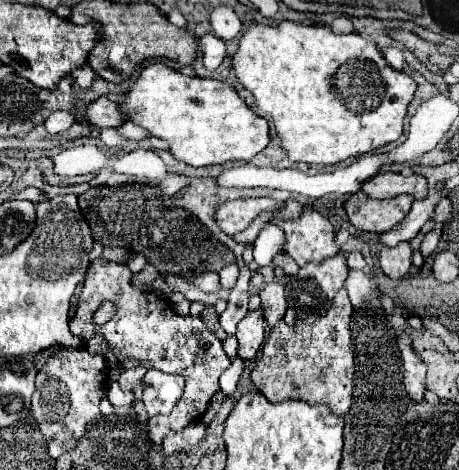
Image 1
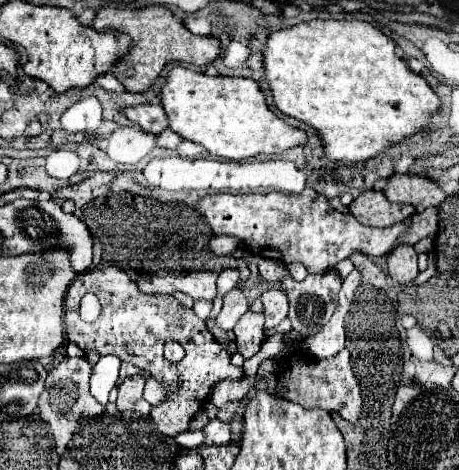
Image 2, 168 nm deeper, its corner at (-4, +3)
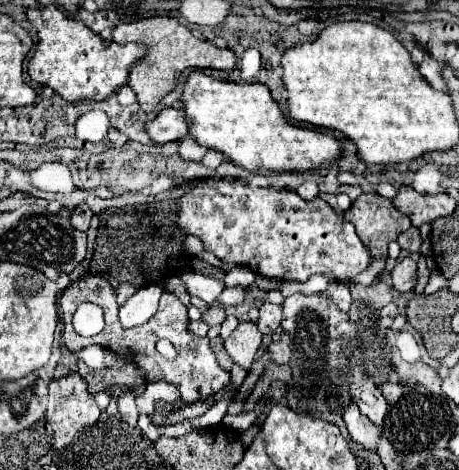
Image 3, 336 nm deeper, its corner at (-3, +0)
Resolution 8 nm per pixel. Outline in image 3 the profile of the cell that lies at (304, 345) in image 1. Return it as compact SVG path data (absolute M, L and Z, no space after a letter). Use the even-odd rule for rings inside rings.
M351 401L343 413L343 421L349 429L349 435L353 437L353 441L361 443L367 449L375 449L377 441L379 441L379 429L365 417L361 415L359 407L355 401Z

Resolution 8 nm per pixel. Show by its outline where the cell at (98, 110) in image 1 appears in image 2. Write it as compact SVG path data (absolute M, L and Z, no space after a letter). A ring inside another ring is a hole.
M140 104L140 106L132 106L126 108L124 114L140 124L146 132L150 134L160 134L168 128L168 118L164 116L164 108L160 104Z

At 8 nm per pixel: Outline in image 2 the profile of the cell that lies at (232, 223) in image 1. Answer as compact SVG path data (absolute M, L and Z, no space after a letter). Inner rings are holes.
M304 188L300 194L206 194L198 200L196 210L210 224L214 236L234 236L244 250L262 258L272 258L282 264L300 262L308 274L328 272L336 262L350 258L354 252L382 256L412 220L408 218L388 228L362 226L354 216L334 210L326 196L312 188Z

